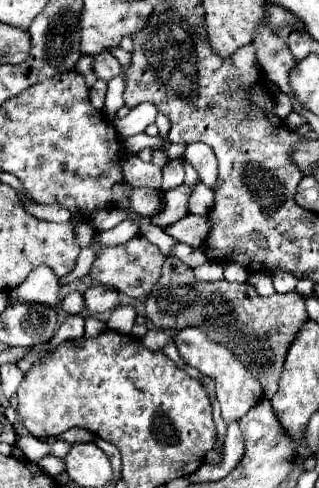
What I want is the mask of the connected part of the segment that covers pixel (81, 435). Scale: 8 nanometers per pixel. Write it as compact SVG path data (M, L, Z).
M72 428L68 432L64 432L62 436L58 436L60 440L66 440L70 444L76 444L76 442L92 442L94 440L94 434L86 432L86 430L80 430L80 428Z

